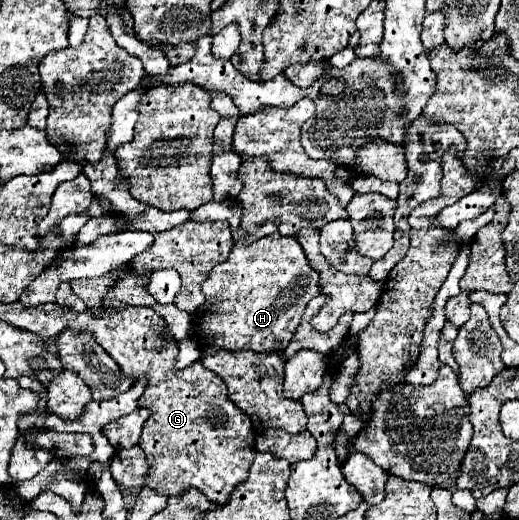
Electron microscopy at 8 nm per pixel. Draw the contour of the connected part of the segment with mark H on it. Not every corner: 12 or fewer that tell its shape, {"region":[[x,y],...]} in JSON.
{"region":[[296,238],[236,244],[190,338],[284,352],[320,294]]}

